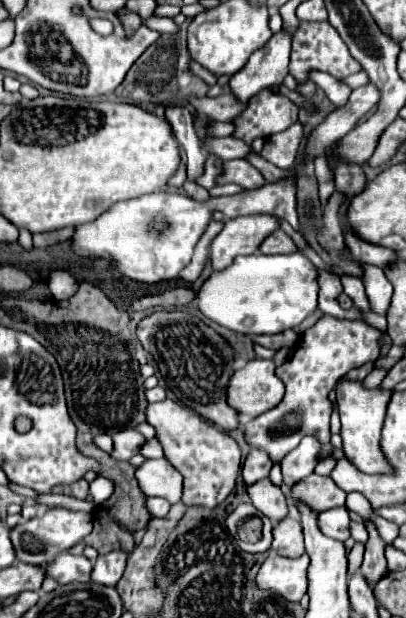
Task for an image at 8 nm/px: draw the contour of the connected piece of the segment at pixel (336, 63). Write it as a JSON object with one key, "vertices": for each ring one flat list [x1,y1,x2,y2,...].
{"vertices":[[325,20,325,22,299,22,295,34,293,34,293,52,289,62,289,74,297,80,297,84,309,82,309,74,313,70,327,72,339,80,355,74,361,70,361,64,349,54,345,42,337,34,337,30]]}

